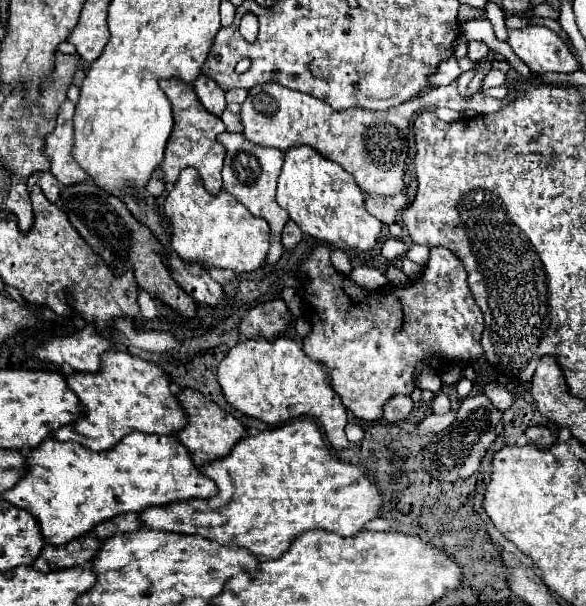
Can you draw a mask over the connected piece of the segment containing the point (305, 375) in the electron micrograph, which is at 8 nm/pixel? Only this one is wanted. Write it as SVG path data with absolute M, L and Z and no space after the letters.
M259 336L239 342L221 360L217 380L227 402L239 412L259 418L267 424L311 416L323 426L323 432L333 448L341 450L349 446L349 440L345 438L347 408L343 406L339 394L331 390L327 368L307 358L307 354L303 354L301 346L295 340L287 336L277 336L273 340Z

